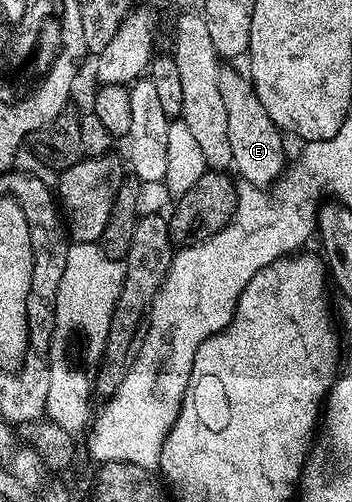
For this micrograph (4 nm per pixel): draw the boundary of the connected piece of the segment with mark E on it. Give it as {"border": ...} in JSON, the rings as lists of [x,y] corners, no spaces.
{"border":[[[221,66],[218,73],[218,89],[226,108],[226,133],[230,136],[230,153],[232,154],[232,167],[241,180],[255,187],[271,188],[276,180],[286,171],[286,158],[284,159],[284,139],[280,128],[270,121],[270,113],[262,109],[262,101],[258,101],[258,93],[252,87],[252,80],[247,74],[239,75],[235,66]]]}

